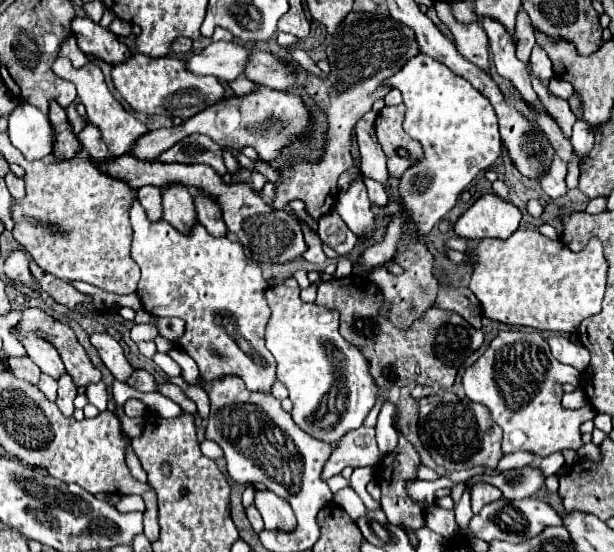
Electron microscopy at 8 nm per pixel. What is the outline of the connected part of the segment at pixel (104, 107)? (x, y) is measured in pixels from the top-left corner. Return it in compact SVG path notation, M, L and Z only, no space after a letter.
M58 57L58 59L52 63L52 71L54 71L56 77L66 79L66 81L70 81L70 83L76 85L78 97L82 99L82 105L86 107L88 119L100 129L102 139L104 139L104 143L108 145L108 149L112 151L114 157L128 153L128 151L132 149L132 145L134 145L134 139L138 139L140 135L144 135L144 133L148 131L146 125L142 125L138 119L134 119L134 117L122 107L122 103L120 103L118 99L114 99L114 95L110 93L110 89L108 89L108 85L106 85L106 79L104 79L104 75L102 75L102 71L100 71L98 65L86 63L84 67L80 67L78 71L74 71L74 67L70 65L68 59Z

